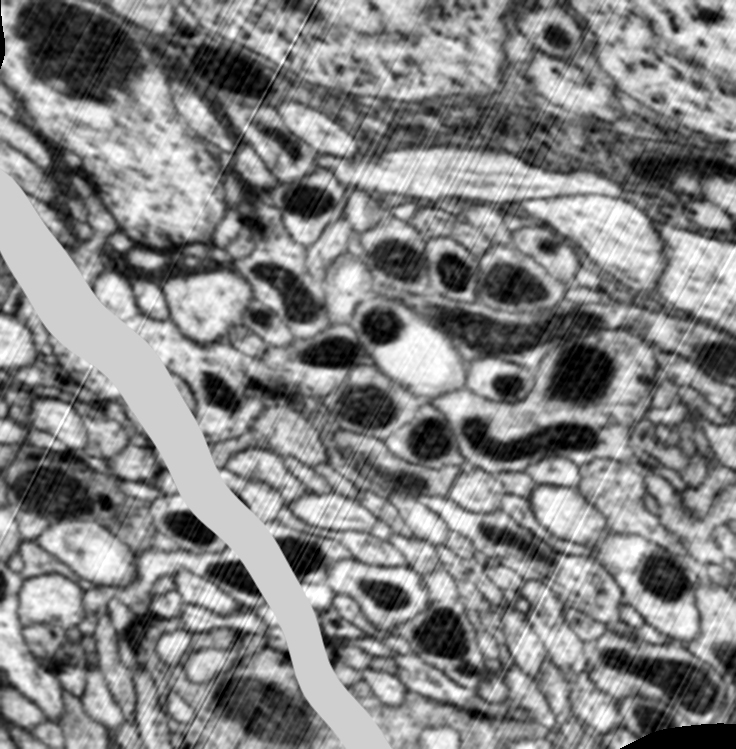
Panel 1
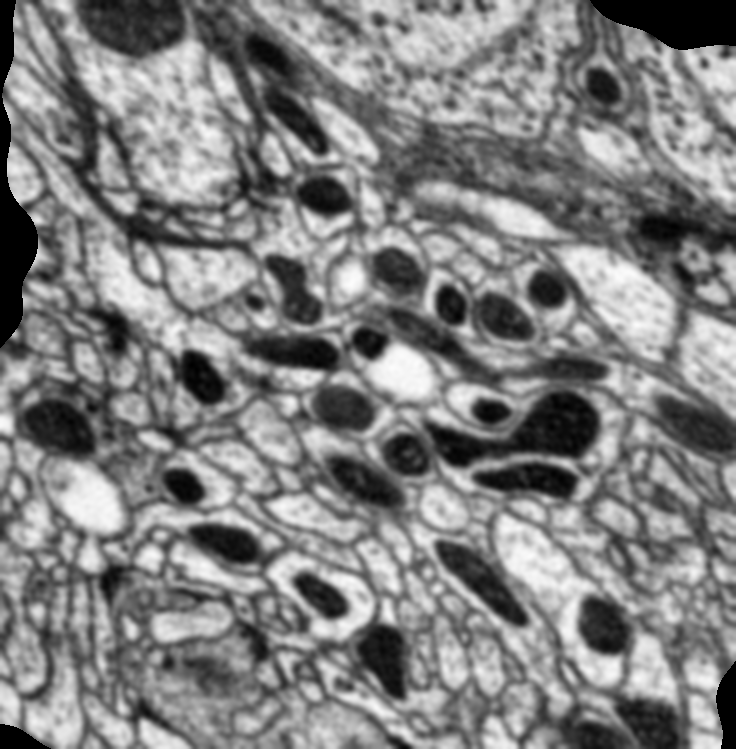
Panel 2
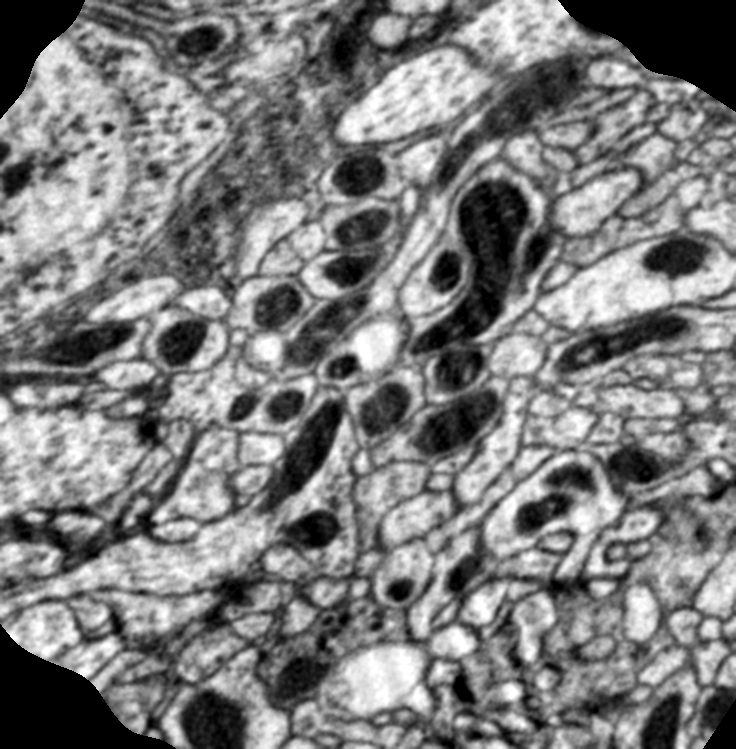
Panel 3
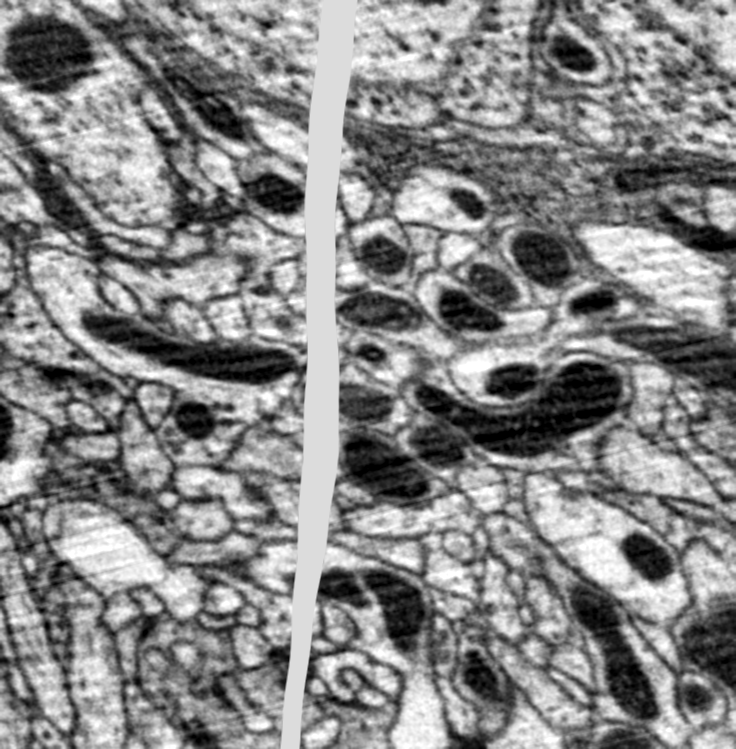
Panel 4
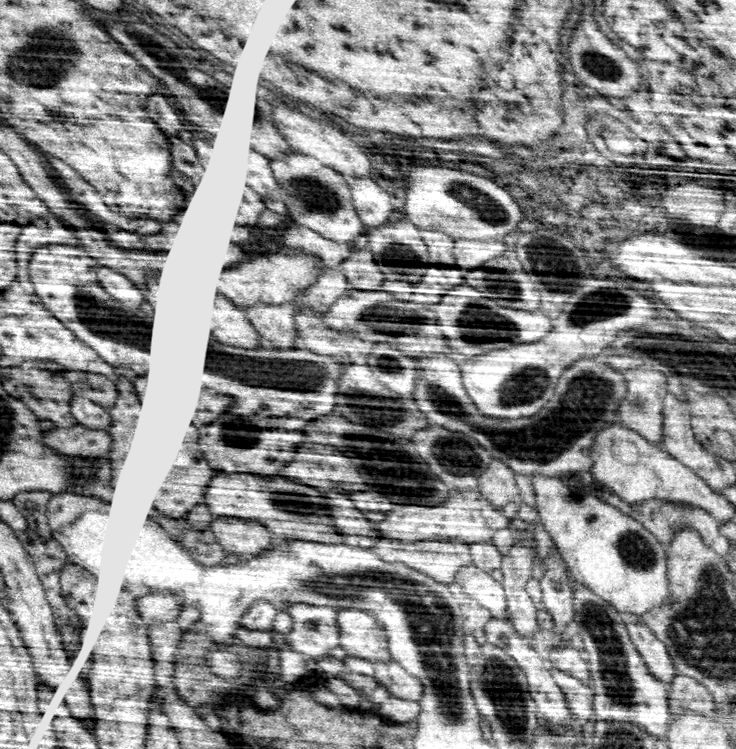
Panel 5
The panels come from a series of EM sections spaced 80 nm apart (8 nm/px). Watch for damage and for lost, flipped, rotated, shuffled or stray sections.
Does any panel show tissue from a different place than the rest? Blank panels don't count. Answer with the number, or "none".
none

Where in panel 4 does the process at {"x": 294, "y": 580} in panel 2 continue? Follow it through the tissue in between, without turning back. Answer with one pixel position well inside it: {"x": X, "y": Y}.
{"x": 394, "y": 613}

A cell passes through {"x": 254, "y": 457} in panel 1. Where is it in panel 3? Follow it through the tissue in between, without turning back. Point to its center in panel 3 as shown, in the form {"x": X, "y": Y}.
{"x": 412, "y": 518}

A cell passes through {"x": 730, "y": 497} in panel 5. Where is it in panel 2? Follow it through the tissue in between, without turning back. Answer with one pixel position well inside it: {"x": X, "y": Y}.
{"x": 725, "y": 573}

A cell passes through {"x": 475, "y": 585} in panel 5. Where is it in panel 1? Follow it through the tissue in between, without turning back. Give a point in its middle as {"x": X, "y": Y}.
{"x": 424, "y": 558}

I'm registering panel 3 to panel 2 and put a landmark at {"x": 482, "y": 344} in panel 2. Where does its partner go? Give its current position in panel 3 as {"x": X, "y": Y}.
{"x": 384, "y": 257}

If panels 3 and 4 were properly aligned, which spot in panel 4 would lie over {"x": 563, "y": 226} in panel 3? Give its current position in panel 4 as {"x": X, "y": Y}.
{"x": 616, "y": 458}

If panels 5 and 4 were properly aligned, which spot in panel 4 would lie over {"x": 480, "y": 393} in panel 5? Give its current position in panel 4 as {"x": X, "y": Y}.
{"x": 464, "y": 384}

